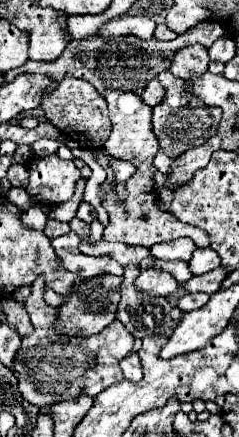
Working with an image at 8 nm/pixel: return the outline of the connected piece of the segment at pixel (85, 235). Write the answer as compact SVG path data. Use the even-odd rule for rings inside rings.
M71 219L69 221L69 225L71 225L71 229L79 235L79 239L83 239L83 241L87 241L89 243L89 225L85 223L85 221L81 221L81 219Z

